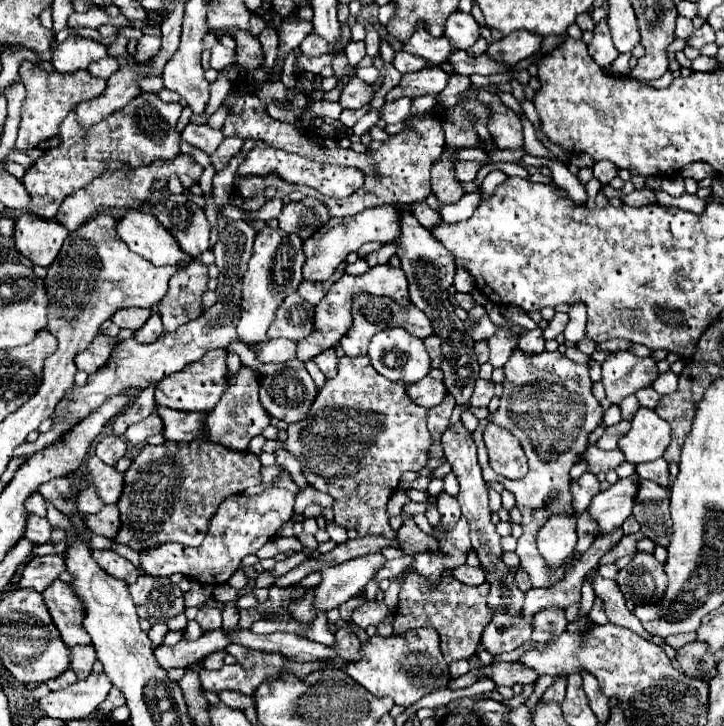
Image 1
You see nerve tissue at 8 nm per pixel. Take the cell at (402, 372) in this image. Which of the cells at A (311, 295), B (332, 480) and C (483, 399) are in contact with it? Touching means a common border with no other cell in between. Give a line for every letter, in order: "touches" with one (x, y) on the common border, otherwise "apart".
A: apart
B: touches (383, 375)
C: apart

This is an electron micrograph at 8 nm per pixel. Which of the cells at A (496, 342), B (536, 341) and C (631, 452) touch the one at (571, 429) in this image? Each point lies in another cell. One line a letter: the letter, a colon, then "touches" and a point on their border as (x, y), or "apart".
A: touches (509, 357)
B: touches (529, 353)
C: apart

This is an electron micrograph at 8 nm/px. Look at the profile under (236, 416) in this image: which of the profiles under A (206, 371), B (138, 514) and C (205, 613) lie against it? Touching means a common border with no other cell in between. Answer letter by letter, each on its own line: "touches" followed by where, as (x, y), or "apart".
A: touches (220, 398)
B: touches (224, 446)
C: apart

